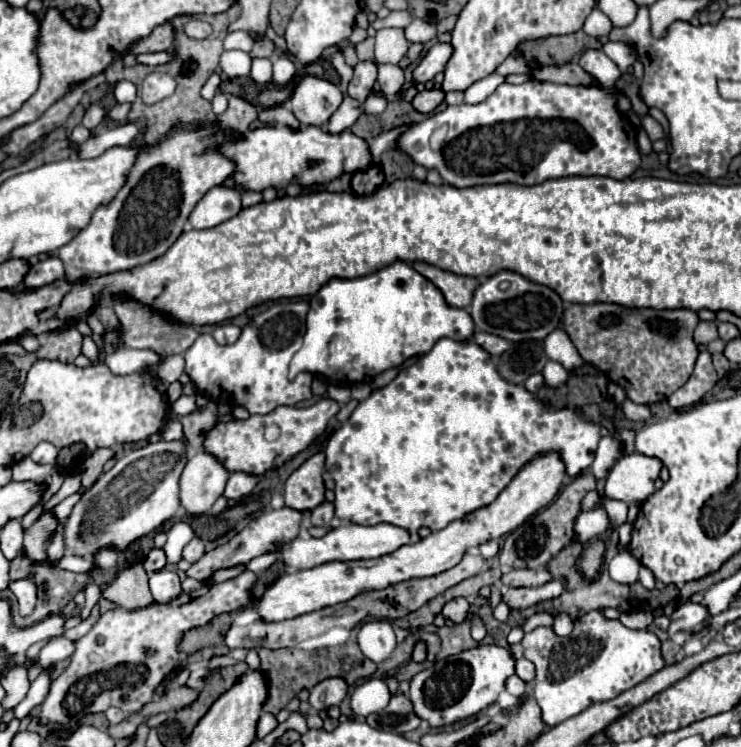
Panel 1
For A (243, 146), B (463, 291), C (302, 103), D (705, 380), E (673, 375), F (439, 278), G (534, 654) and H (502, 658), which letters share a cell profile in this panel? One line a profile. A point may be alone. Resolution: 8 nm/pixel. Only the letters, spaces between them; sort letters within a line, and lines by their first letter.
A
B F
C
D
E
G
H

